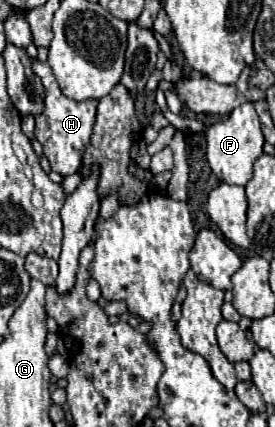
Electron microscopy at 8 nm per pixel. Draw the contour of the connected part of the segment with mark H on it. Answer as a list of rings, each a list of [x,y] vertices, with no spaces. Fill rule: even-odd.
[[[32,59],[32,71],[42,79],[42,85],[46,89],[46,97],[44,97],[44,111],[36,117],[38,125],[34,131],[34,137],[42,143],[44,147],[44,155],[50,161],[52,171],[60,173],[60,175],[72,175],[80,169],[82,165],[82,157],[84,151],[92,139],[92,129],[94,129],[94,121],[96,121],[96,107],[98,101],[90,99],[90,101],[72,101],[66,95],[62,95],[56,77],[52,75],[52,69],[48,63],[42,63],[38,59]]]

